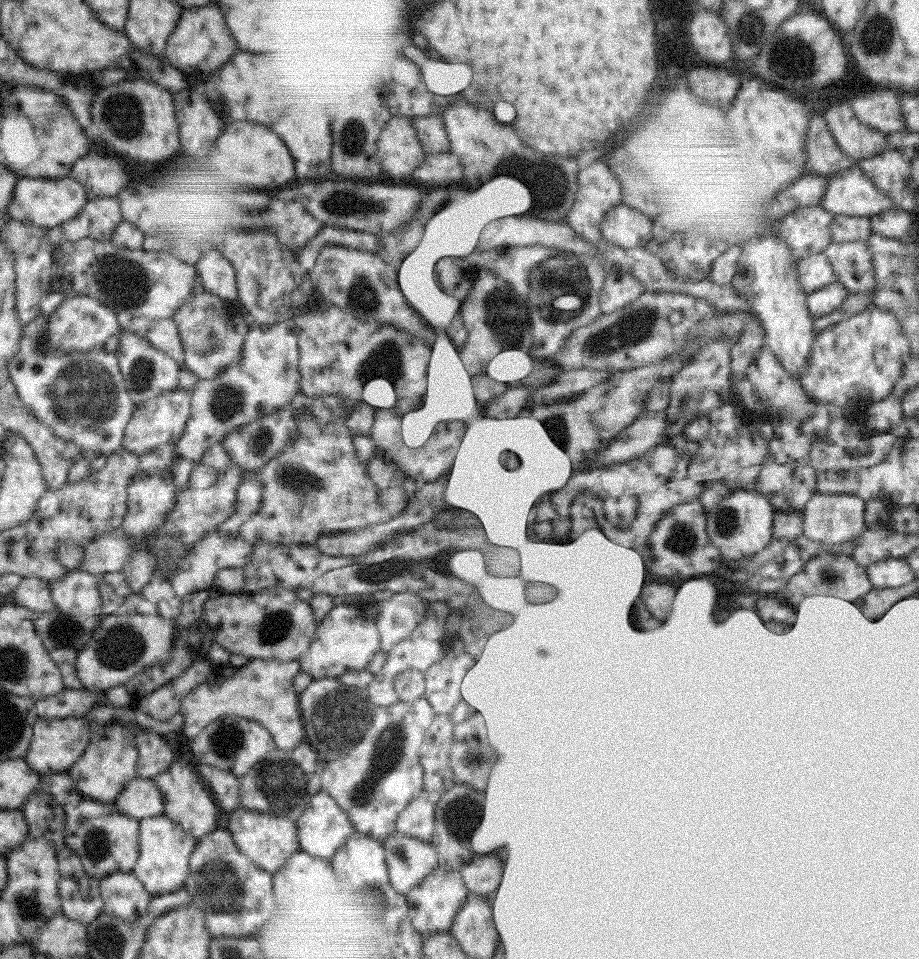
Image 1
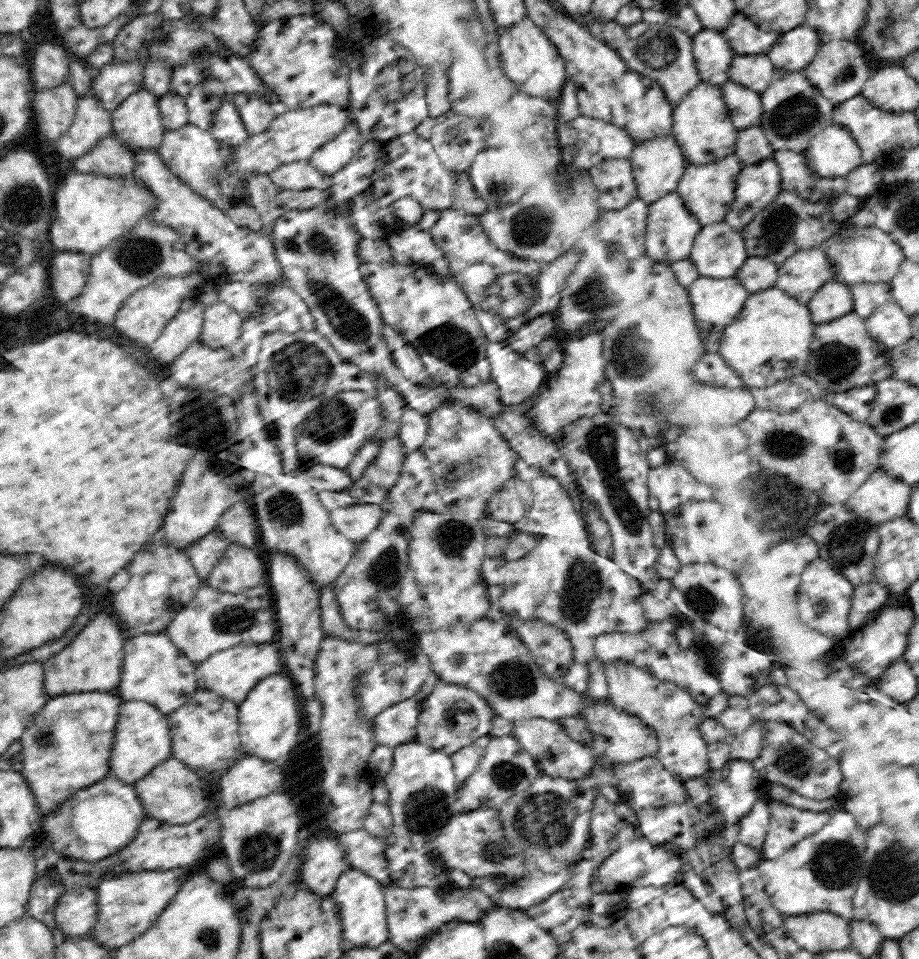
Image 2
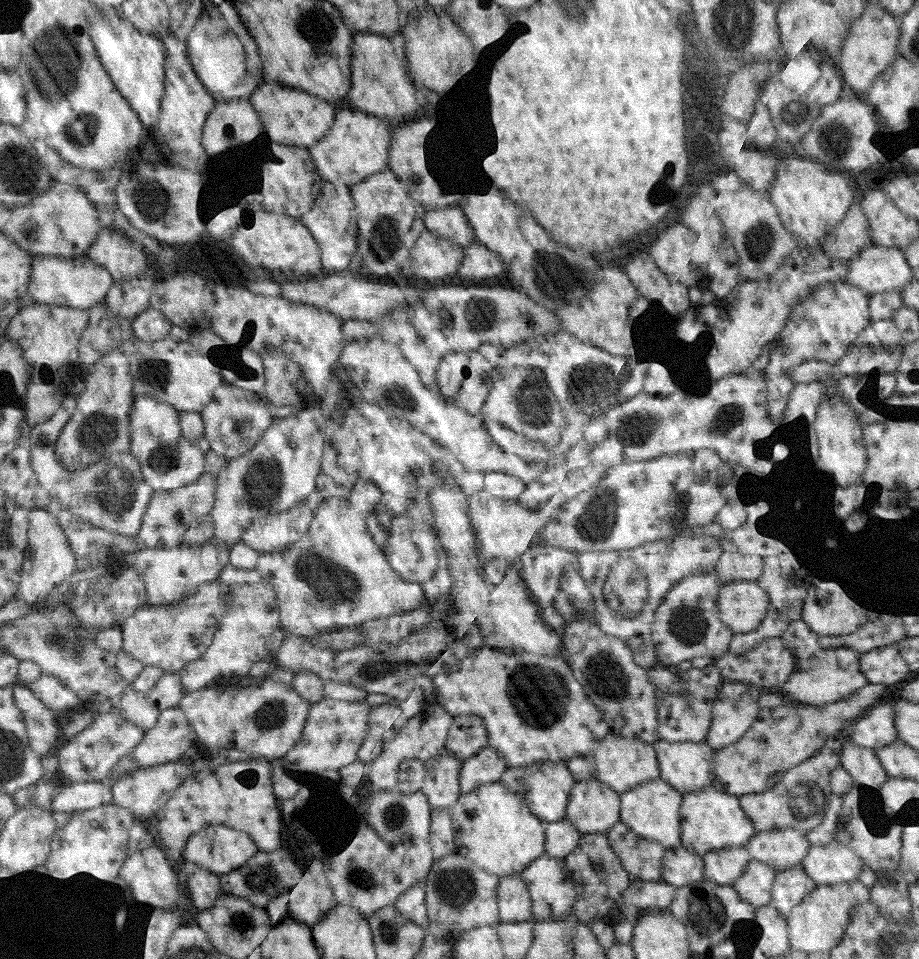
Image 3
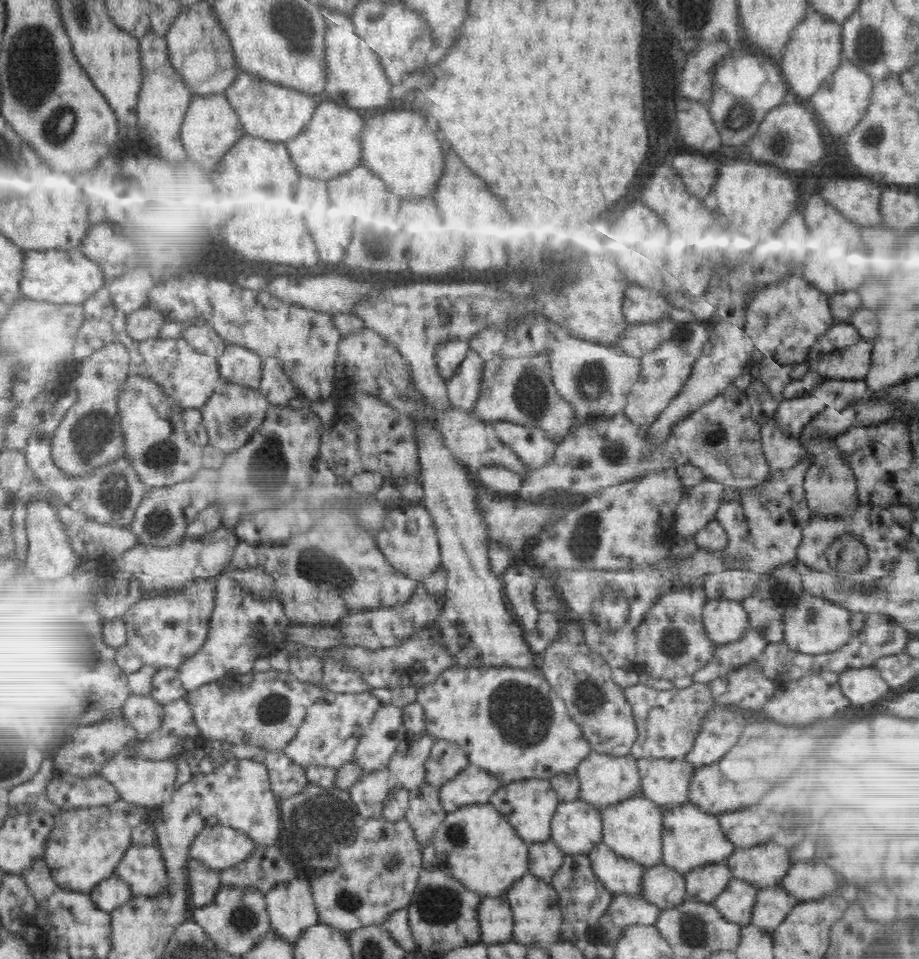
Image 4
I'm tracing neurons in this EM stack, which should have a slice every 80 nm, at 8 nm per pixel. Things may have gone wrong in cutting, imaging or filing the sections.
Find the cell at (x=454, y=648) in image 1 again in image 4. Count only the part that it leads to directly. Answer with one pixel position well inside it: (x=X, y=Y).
(x=425, y=813)

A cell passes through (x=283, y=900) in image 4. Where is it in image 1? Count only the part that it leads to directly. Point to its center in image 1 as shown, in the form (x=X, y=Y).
(x=324, y=827)

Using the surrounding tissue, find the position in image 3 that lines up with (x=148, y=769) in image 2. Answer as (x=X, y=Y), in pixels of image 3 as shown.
(x=265, y=114)

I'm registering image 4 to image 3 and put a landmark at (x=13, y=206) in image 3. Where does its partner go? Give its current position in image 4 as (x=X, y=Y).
(x=12, y=197)

